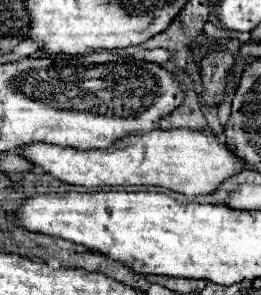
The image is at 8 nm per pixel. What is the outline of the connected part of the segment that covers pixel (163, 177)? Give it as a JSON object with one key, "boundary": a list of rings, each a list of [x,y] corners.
{"boundary":[[[155,129],[145,135],[129,135],[123,141],[117,141],[117,145],[109,149],[81,151],[81,149],[35,143],[23,147],[19,153],[29,161],[33,161],[37,167],[41,167],[45,173],[69,185],[83,185],[83,187],[157,185],[191,197],[217,191],[225,179],[245,169],[245,161],[241,161],[227,147],[227,143],[221,143],[215,135],[205,135],[203,131],[195,129],[169,131]]]}

